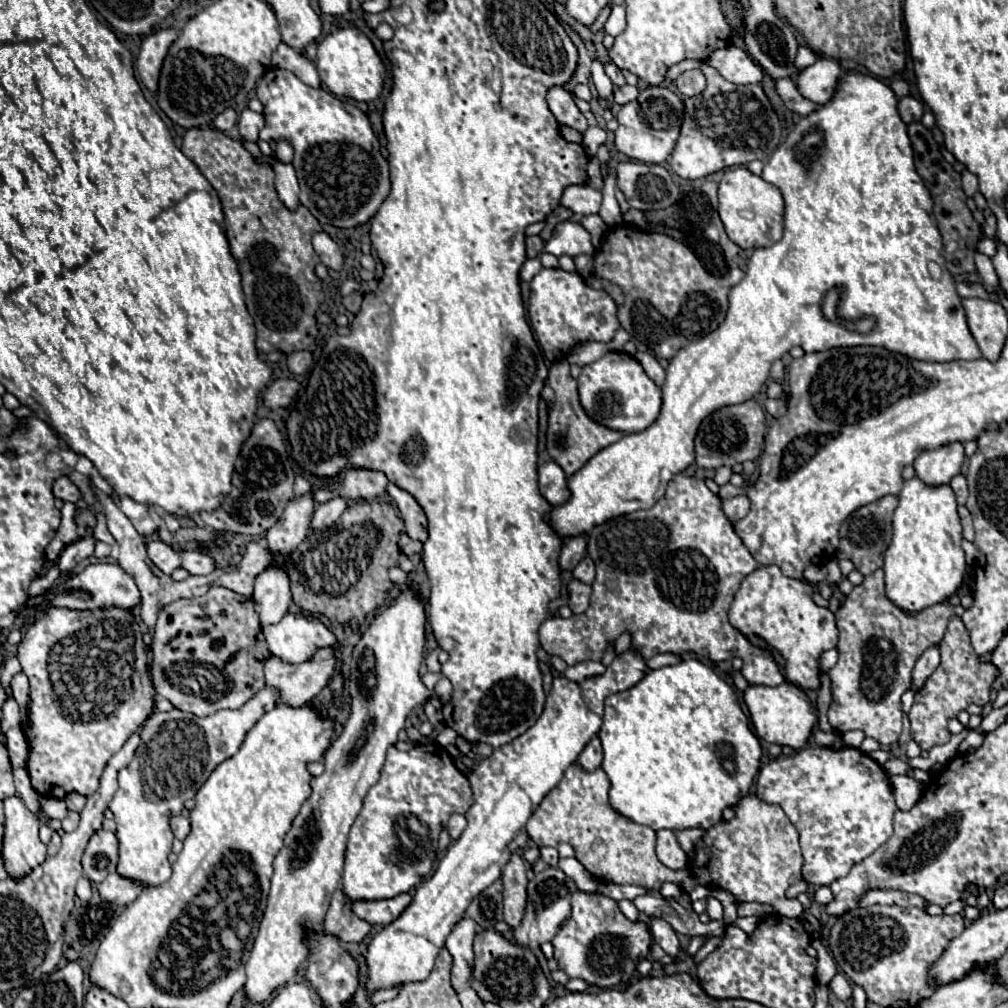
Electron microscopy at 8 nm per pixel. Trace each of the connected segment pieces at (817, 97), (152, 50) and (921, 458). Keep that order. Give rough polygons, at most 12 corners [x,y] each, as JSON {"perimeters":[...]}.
{"perimeters":[[[833,58],[803,68],[801,96],[827,104],[843,70]],[[175,30],[145,38],[137,56],[137,72],[153,94],[159,70],[175,38]],[[963,444],[921,452],[917,476],[939,486],[959,474],[965,460]]]}

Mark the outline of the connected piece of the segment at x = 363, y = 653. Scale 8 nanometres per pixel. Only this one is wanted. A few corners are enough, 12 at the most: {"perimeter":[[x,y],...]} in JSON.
{"perimeter":[[415,582],[351,654],[351,714],[273,860],[245,996],[307,960],[419,678]]}

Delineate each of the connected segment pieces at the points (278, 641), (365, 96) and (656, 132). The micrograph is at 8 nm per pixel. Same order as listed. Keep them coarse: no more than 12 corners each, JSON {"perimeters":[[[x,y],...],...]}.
{"perimeters":[[[287,612],[263,628],[269,650],[299,664],[337,646],[313,614]],[[343,28],[319,42],[315,66],[335,96],[369,102],[385,66],[371,40]],[[649,86],[619,110],[617,152],[661,164],[671,156],[683,100]]]}

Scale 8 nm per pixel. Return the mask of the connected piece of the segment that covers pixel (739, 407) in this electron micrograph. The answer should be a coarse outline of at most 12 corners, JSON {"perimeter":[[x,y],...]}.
{"perimeter":[[755,400],[709,414],[695,462],[717,470],[763,452],[765,412]]}

